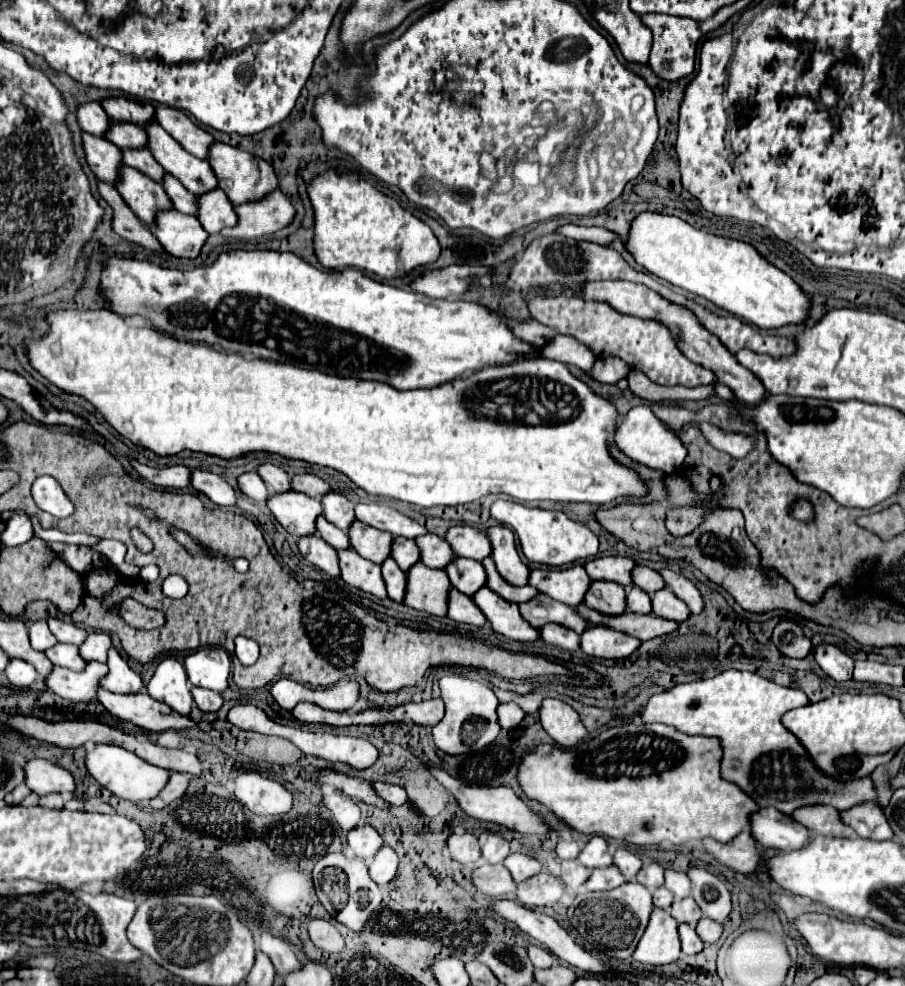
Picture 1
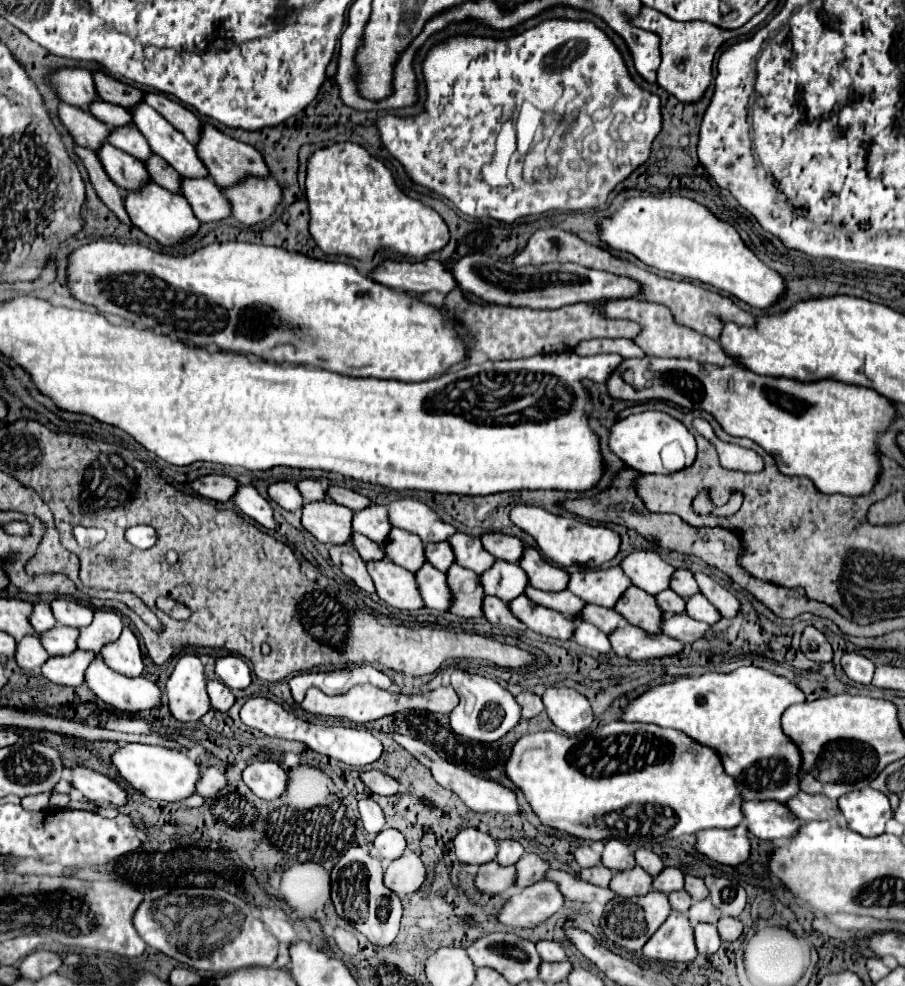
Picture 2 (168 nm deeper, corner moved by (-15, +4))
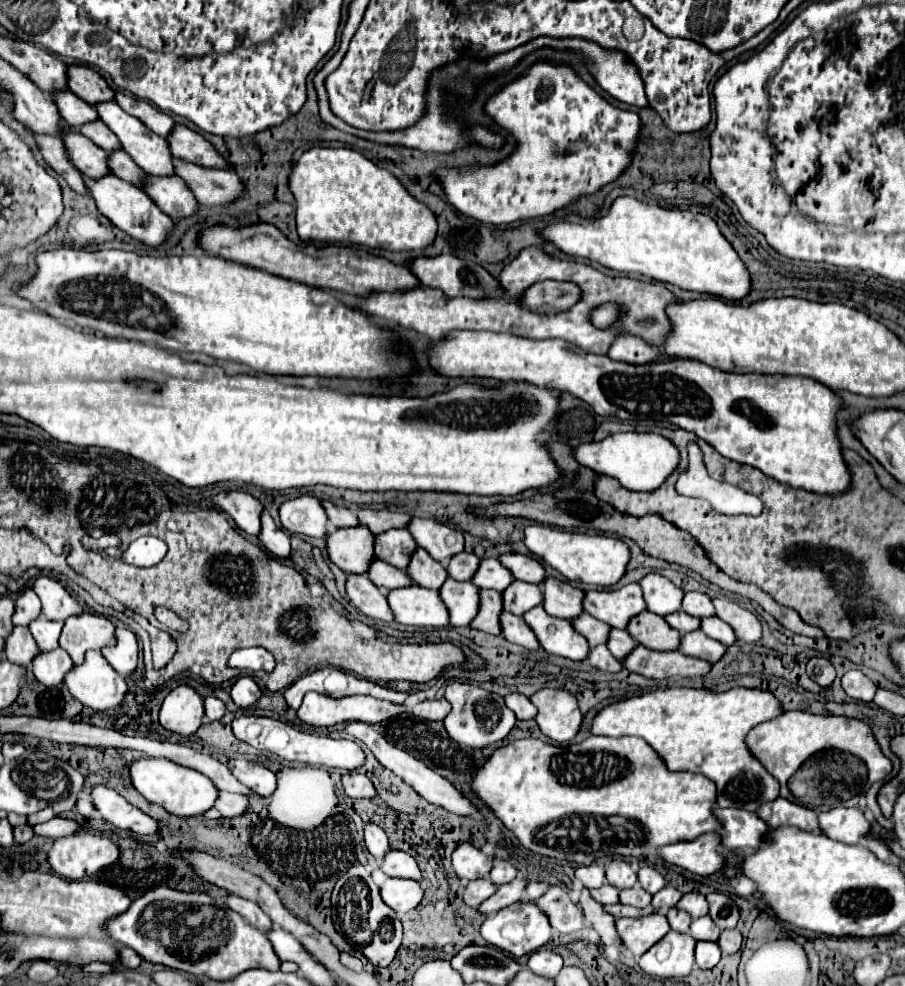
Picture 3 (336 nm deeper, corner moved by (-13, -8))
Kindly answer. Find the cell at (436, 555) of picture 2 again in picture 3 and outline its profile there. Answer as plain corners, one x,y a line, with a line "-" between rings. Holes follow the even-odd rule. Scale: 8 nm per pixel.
460,552
448,560
446,572
450,578
454,578
458,582
466,582
466,580
470,580
470,576
474,576
474,568
478,568
478,562
480,562
478,556
468,554
468,552

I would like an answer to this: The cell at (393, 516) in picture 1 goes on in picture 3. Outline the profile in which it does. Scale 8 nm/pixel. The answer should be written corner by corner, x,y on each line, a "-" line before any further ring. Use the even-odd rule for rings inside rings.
412,518
406,526
412,534
414,542
422,546
434,560
446,564
446,560
464,550
462,532
456,532
436,520
428,518

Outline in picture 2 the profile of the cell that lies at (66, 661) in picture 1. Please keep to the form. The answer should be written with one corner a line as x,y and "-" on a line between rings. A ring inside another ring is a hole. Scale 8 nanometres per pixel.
58,624
58,628
42,632
42,636
40,636
42,646
46,648
46,652
50,656
74,652
78,648
76,638
78,638
78,628
68,628
68,626
60,626
60,624

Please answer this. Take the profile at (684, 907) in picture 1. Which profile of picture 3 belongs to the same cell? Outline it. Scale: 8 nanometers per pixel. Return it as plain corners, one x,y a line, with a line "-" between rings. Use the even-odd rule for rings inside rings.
706,914
706,916
700,916
700,918
692,920
688,934
690,934
694,940
710,940
710,942
716,942
718,936
720,936
720,928
718,928
718,926
714,924
714,920

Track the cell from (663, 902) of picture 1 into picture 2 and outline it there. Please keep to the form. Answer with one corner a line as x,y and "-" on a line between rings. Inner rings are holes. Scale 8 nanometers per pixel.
686,890
672,892
672,894
668,894
668,898
672,904
672,910
678,910
678,912
688,912
688,908
692,906
692,898
688,896

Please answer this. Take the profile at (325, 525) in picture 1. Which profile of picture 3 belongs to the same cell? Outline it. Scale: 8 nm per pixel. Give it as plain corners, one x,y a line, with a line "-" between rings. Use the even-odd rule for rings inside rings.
378,558
370,560
370,568
368,568
368,578
378,586
378,588
402,588
406,584
410,584
410,578
406,576
404,570
394,568
392,564
386,564

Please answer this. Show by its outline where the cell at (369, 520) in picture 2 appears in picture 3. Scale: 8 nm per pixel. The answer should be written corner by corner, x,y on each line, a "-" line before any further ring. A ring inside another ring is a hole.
392,528
374,536
374,554
400,570
406,568
414,548
416,544
414,540
410,540
410,532
406,532
404,528

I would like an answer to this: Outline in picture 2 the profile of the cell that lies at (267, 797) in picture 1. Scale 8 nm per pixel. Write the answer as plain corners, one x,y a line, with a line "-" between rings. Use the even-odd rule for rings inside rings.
252,762
244,768
246,786
262,800
274,800
286,790
286,772
278,762

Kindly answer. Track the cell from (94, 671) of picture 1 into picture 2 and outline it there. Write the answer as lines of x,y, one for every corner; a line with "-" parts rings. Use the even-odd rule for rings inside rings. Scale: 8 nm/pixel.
76,650
72,652
72,656
50,656
44,662
42,674
54,684
80,686
84,684
84,670
88,668
94,656
96,656
94,652
84,650

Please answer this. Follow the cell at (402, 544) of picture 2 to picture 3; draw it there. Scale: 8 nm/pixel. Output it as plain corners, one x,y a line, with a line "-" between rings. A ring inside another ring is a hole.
424,548
414,550
414,554
410,556
410,562
406,566
406,574
410,576
410,580
414,584
432,588
432,590
438,590
442,586
442,582
448,578
444,566
440,562
432,560

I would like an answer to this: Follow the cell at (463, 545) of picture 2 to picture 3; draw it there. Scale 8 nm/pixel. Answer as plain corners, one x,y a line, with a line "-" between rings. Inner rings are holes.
482,558
470,582
478,588
492,588
502,592
502,588
506,588
510,580
512,580
512,574
496,558

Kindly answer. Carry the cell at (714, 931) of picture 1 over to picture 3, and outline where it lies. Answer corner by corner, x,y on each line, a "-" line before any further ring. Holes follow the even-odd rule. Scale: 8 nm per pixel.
722,930
718,938
718,946
724,954
736,954
742,946
742,936
738,930

